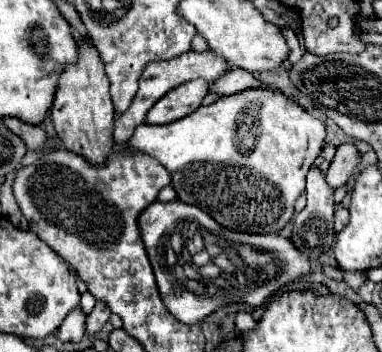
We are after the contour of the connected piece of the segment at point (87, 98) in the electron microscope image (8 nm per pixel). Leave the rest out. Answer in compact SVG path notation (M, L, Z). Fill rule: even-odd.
M90 36L78 40L78 60L76 64L66 64L64 72L58 76L58 88L54 94L50 118L54 128L70 152L84 156L92 164L104 164L110 154L112 142L112 124L114 124L114 106L108 92L108 78L102 68L102 58L94 48Z

